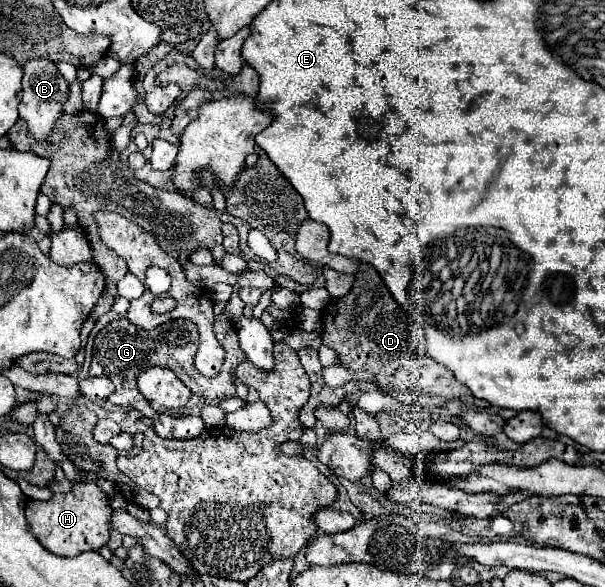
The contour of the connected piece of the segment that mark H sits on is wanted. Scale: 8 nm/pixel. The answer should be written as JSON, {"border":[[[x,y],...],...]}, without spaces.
{"border":[[[74,485],[70,493],[58,493],[50,501],[28,501],[26,519],[34,537],[60,557],[76,557],[84,551],[100,551],[110,539],[110,505],[98,485]]]}

